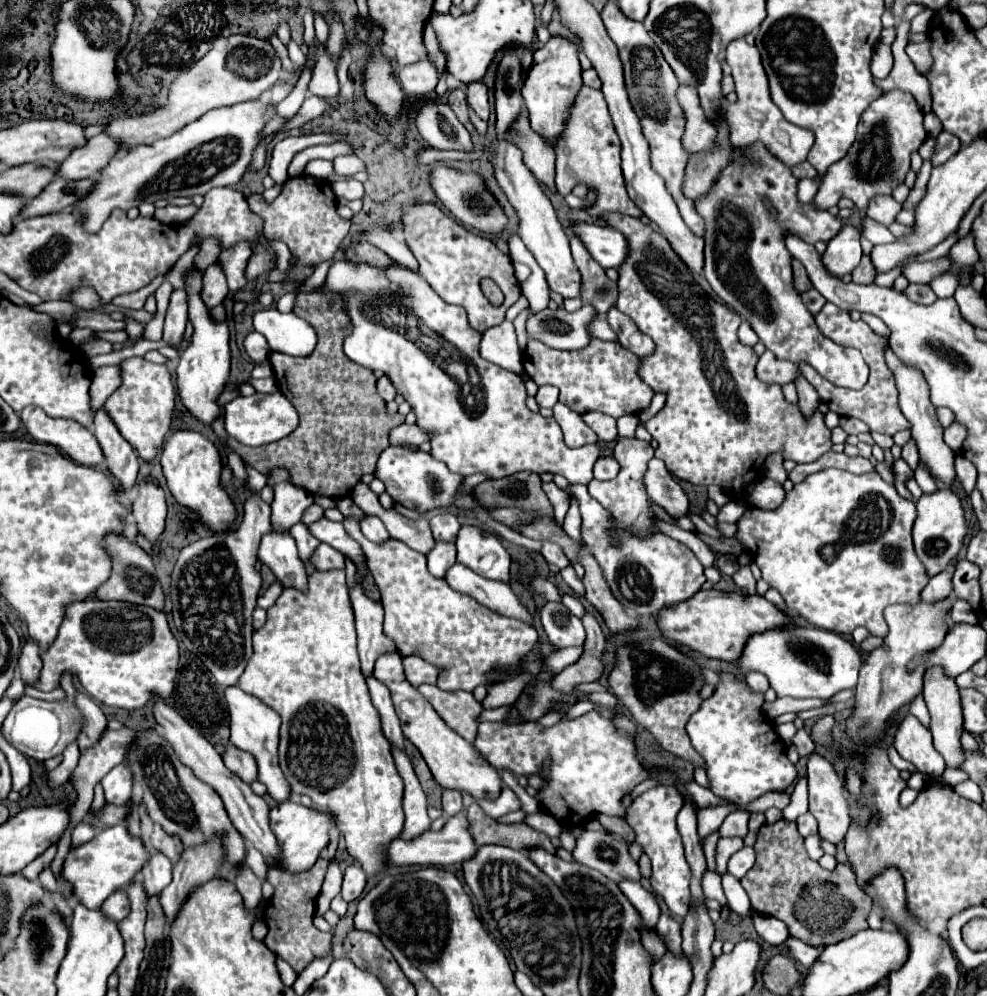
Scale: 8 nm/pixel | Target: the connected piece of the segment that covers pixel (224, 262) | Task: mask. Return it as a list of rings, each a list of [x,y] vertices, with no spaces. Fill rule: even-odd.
[[[240,241],[232,247],[222,247],[218,261],[224,267],[228,287],[230,287],[232,293],[240,291],[248,283],[246,267],[248,267],[248,261],[250,261],[252,253],[254,253],[254,249],[252,249],[250,241]]]

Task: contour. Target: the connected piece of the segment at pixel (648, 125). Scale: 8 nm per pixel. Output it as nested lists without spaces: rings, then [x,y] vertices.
[[[610,1],[602,9],[600,15],[602,15],[602,21],[606,25],[606,31],[608,31],[610,39],[616,43],[616,47],[620,51],[620,59],[622,59],[622,65],[624,65],[626,91],[628,91],[628,97],[630,97],[630,103],[632,103],[636,115],[640,117],[642,133],[644,133],[644,137],[650,145],[652,169],[656,169],[656,173],[660,173],[660,177],[664,177],[666,189],[674,197],[674,201],[680,209],[680,215],[682,215],[684,223],[690,227],[690,231],[698,237],[704,237],[704,219],[696,211],[696,199],[684,197],[684,193],[682,193],[684,169],[686,169],[686,163],[690,159],[690,153],[682,145],[684,113],[680,109],[680,103],[676,101],[678,79],[676,79],[674,71],[670,69],[670,65],[666,63],[666,59],[662,57],[656,43],[644,31],[644,25],[638,23],[638,21],[626,19],[620,13],[616,1]]]

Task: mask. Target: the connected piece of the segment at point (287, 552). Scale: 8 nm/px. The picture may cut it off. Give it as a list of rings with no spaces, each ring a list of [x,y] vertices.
[[[272,529],[262,537],[258,559],[266,563],[284,587],[306,589],[306,565],[300,561],[296,541],[290,531]]]

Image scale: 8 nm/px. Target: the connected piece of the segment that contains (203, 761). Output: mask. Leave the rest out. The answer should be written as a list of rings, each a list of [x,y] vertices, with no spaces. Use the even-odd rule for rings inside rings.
[[[154,699],[152,713],[154,713],[156,723],[162,727],[164,737],[166,737],[168,743],[174,747],[178,759],[180,759],[186,767],[190,767],[198,779],[202,779],[202,781],[206,781],[208,785],[212,785],[214,791],[222,797],[224,807],[226,807],[226,811],[228,811],[228,815],[230,815],[230,821],[232,821],[234,827],[240,831],[240,835],[242,835],[250,845],[254,845],[268,861],[274,861],[274,859],[278,857],[278,845],[276,845],[276,837],[274,837],[274,833],[270,831],[270,825],[268,825],[268,811],[270,811],[270,809],[268,809],[266,801],[264,801],[260,795],[256,795],[256,793],[250,789],[248,783],[244,783],[244,781],[240,781],[240,777],[232,775],[232,773],[226,769],[220,753],[204,739],[204,735],[202,735],[198,729],[194,729],[194,727],[192,727],[174,707],[170,707],[164,699]]]

